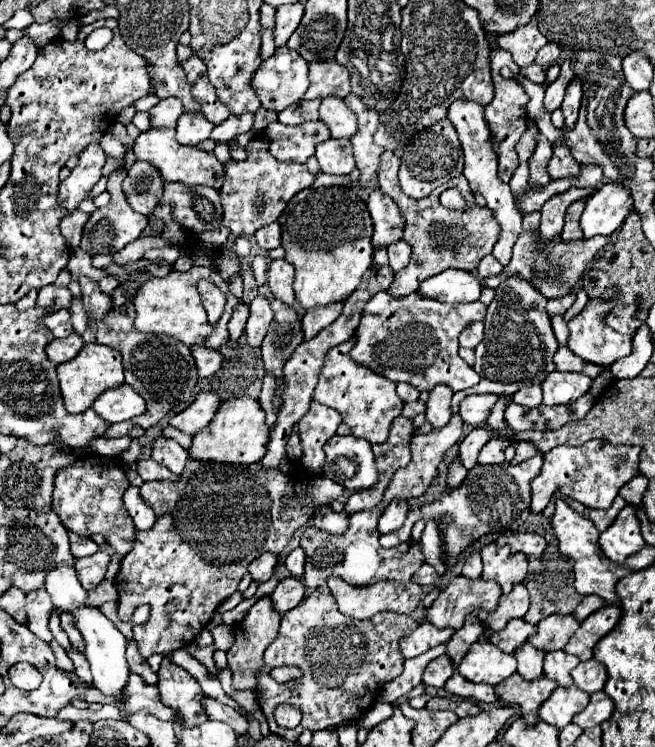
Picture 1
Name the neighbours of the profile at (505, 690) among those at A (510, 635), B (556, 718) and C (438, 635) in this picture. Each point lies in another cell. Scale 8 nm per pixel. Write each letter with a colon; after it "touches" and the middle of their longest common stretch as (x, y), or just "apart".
A: apart
B: touches (543, 702)
C: apart

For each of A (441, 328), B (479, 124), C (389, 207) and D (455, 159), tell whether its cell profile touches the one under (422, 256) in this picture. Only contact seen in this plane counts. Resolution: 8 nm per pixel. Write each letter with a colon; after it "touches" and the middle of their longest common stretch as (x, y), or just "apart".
A: touches (399, 297)
B: touches (499, 226)
C: touches (398, 207)
D: touches (419, 197)

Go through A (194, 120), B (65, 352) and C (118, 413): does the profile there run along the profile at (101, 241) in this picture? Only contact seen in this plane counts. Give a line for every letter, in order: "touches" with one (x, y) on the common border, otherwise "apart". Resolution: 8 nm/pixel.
A: apart
B: apart
C: apart

